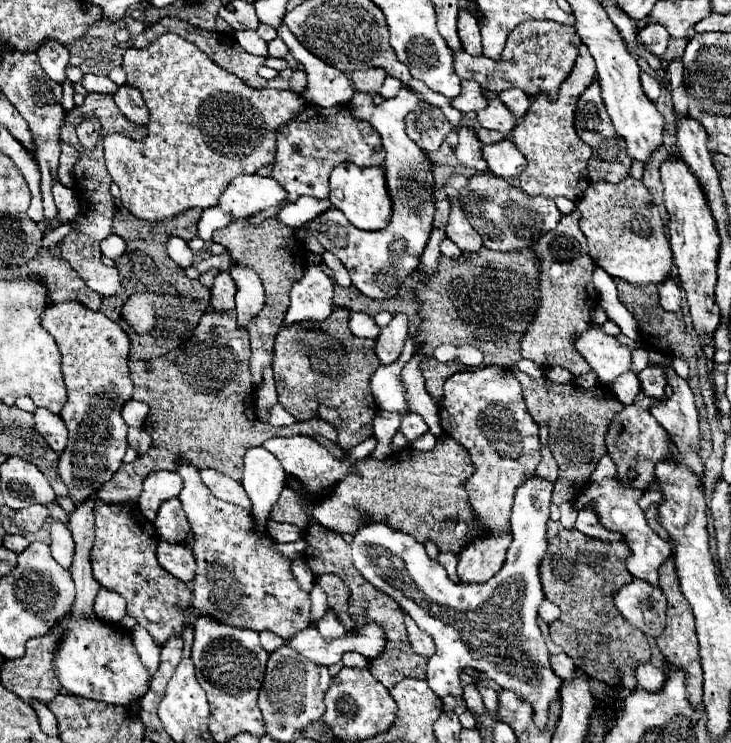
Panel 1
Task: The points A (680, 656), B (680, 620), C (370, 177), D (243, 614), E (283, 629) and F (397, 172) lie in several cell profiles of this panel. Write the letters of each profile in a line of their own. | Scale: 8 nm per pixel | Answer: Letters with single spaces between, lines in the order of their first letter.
A B
C
D E
F

